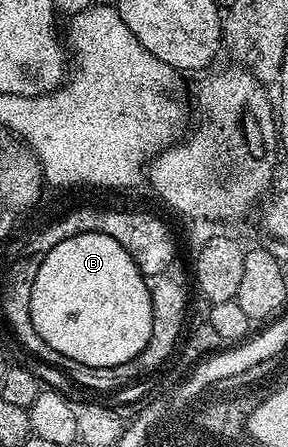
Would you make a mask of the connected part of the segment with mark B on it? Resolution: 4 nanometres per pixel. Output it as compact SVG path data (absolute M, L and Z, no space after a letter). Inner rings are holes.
M89 231L60 241L44 255L32 285L31 319L36 333L57 353L99 369L118 367L121 363L133 364L148 345L152 317L148 285L144 285L140 269L120 241L112 241L112 237L104 233Z

